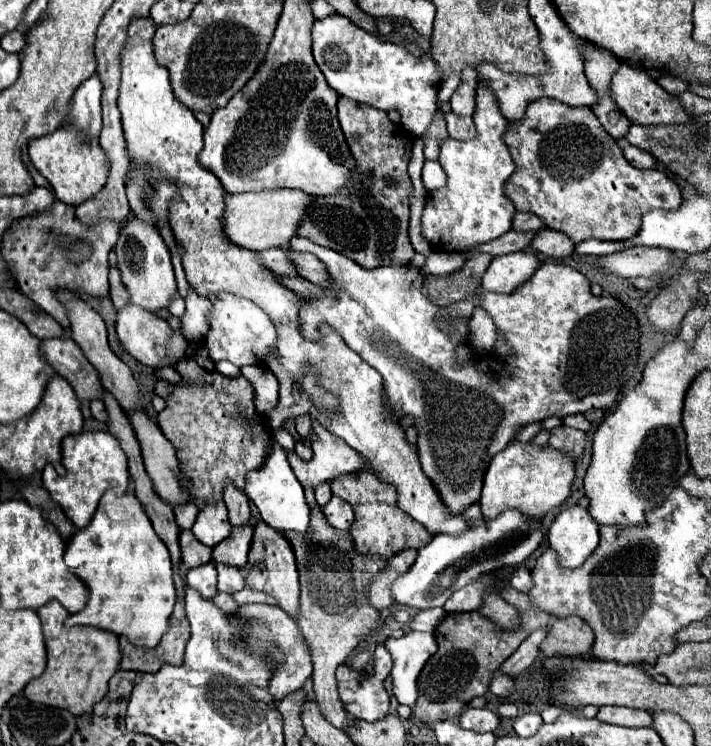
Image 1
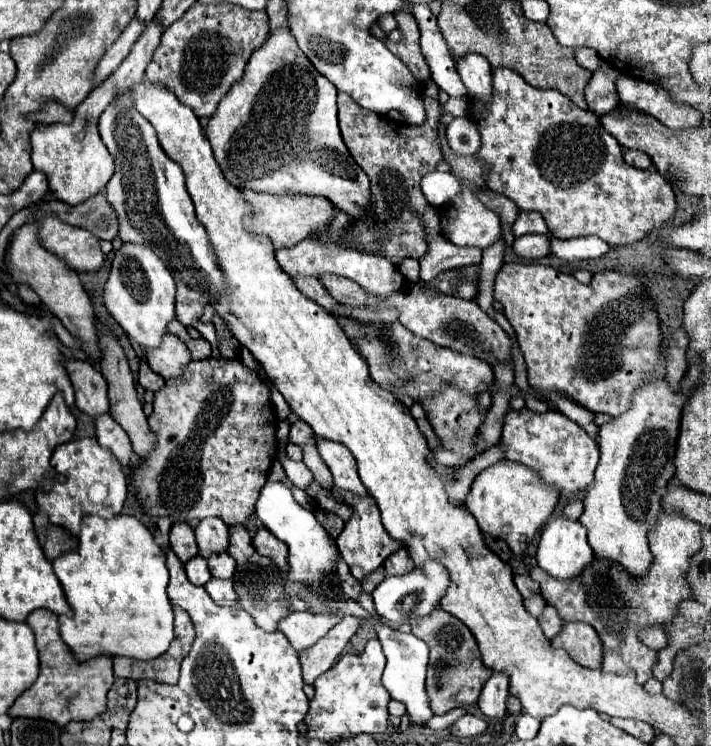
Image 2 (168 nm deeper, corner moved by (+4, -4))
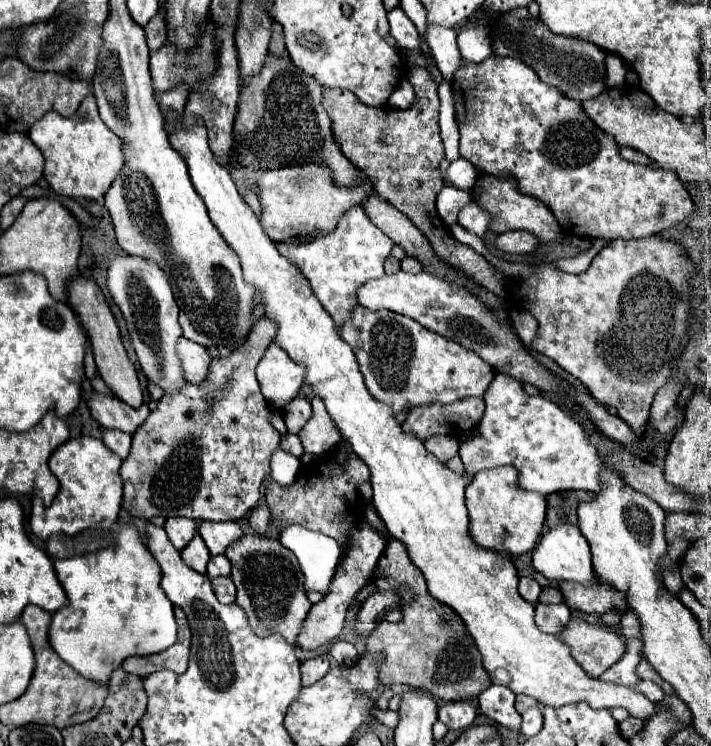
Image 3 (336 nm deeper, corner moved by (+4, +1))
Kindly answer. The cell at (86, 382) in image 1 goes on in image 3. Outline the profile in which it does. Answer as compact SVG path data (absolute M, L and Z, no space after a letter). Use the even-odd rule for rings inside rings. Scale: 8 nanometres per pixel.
M96 391L88 399L88 407L92 417L100 425L104 425L106 429L118 429L130 435L134 435L134 431L146 421L146 417L150 414L147 403L143 403L140 409L132 409L130 405L124 405L124 401L102 397Z

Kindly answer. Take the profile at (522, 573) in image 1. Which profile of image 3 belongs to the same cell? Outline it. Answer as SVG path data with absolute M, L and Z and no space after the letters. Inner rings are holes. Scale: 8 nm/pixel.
M522 577L522 579L520 579L520 585L518 585L518 591L520 591L520 595L522 595L528 603L536 605L542 587L540 587L540 583L538 583L534 577Z

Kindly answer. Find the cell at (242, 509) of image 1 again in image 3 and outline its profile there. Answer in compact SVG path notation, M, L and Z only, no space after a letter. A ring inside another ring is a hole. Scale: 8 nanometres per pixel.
M244 535L240 541L228 547L224 555L232 563L230 577L238 591L236 605L244 609L254 633L260 637L280 633L292 645L300 633L306 613L312 607L306 597L304 575L300 573L300 565L296 565L294 553L284 549L278 539Z

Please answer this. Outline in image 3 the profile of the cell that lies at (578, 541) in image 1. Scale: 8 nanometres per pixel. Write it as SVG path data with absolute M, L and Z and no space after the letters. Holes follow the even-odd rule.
M558 525L548 533L544 533L532 553L532 565L548 581L576 581L582 585L592 585L594 581L590 547L586 543L586 537L574 525Z

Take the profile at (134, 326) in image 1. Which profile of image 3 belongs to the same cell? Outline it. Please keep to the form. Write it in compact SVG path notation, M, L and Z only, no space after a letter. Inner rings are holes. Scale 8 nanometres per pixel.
M182 337L178 341L178 355L182 359L186 381L200 385L208 375L208 365L212 363L212 355L208 353L208 349Z

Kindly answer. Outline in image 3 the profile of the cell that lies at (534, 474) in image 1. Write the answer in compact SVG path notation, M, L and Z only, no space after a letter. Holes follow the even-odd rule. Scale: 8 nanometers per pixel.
M510 465L476 473L466 487L466 507L470 511L468 531L472 541L478 547L498 553L506 551L510 555L522 555L534 549L546 517L546 497L520 489L516 469Z

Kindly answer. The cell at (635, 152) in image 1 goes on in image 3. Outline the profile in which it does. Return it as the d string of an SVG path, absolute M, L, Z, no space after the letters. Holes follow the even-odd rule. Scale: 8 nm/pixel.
M620 147L620 155L630 163L638 163L638 165L650 165L652 163L644 153L640 153L640 151L632 149L632 147Z

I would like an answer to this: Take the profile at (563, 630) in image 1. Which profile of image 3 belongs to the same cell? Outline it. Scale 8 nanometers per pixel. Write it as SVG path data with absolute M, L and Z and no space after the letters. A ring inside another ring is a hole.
M572 617L564 627L560 639L570 647L570 655L580 663L580 667L594 679L626 653L626 639L616 631L590 625L576 617Z

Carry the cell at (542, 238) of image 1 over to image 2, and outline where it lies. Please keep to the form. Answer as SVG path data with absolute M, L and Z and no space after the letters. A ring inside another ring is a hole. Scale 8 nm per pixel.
M530 234L514 240L514 252L522 258L536 260L550 254L550 238L546 234Z

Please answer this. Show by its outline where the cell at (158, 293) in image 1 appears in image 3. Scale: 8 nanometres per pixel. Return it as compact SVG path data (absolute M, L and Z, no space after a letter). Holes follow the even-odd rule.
M116 257L108 271L108 289L114 303L124 313L128 333L138 355L138 363L148 381L158 385L164 395L178 393L186 385L182 361L176 351L176 343L182 337L182 329L178 323L178 305L164 271L156 263L146 261L142 257Z

